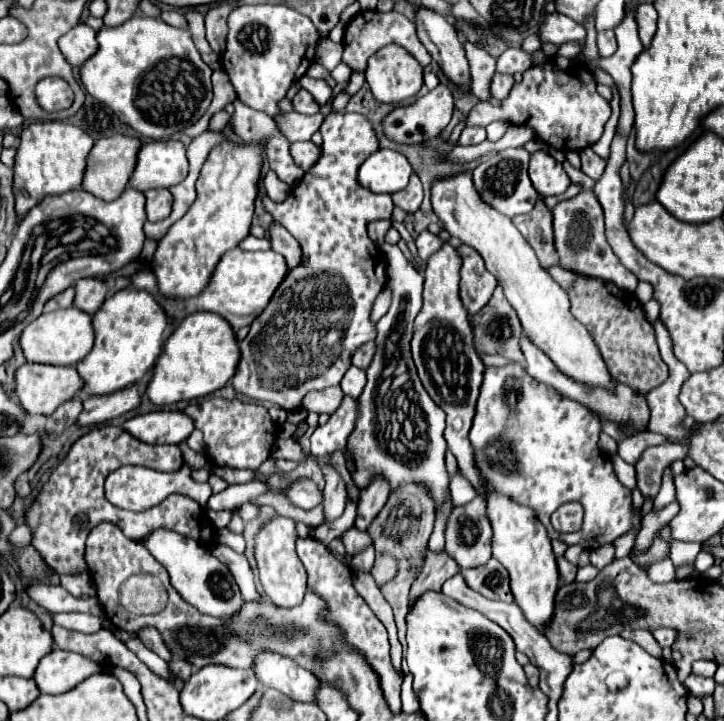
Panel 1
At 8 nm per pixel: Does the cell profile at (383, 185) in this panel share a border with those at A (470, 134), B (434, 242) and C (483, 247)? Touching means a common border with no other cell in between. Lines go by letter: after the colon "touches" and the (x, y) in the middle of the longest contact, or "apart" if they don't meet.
A: apart
B: apart
C: apart

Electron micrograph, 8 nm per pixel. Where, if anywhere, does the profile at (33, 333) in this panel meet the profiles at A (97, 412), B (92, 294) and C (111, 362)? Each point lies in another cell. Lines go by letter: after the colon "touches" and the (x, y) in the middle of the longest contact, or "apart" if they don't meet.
A: apart
B: touches (82, 310)
C: touches (93, 341)

